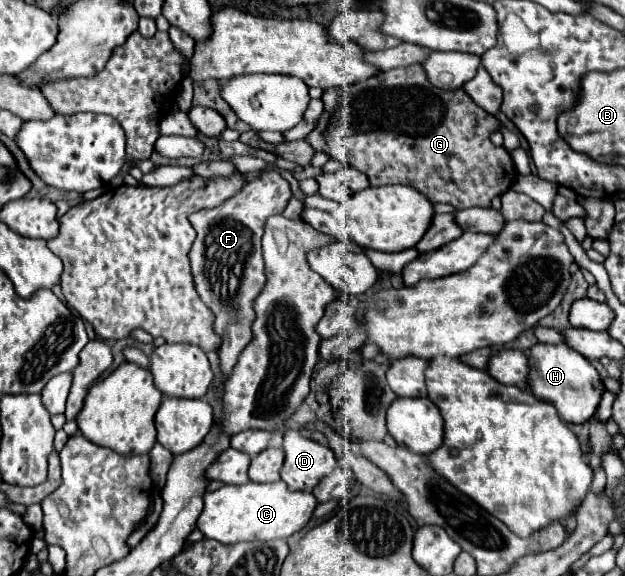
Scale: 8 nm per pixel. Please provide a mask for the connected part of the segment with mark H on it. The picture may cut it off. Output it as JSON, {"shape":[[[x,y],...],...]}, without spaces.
{"shape":[[[536,343],[530,349],[528,365],[528,389],[534,397],[550,401],[566,423],[586,423],[596,413],[604,385],[598,371],[578,351],[572,351],[568,345]]]}

